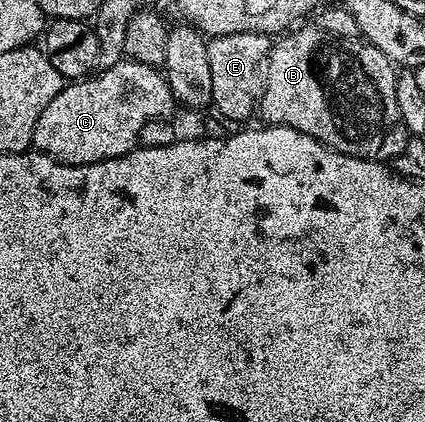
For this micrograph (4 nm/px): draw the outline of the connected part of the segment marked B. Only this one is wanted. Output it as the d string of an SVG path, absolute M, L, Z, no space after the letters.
M319 25L304 26L297 26L291 33L273 42L272 54L266 64L266 82L258 108L259 118L264 118L263 122L268 125L298 129L298 133L306 133L344 155L376 159L392 126L400 123L398 96L394 94L397 68L377 47L367 42L356 39L335 40Z

